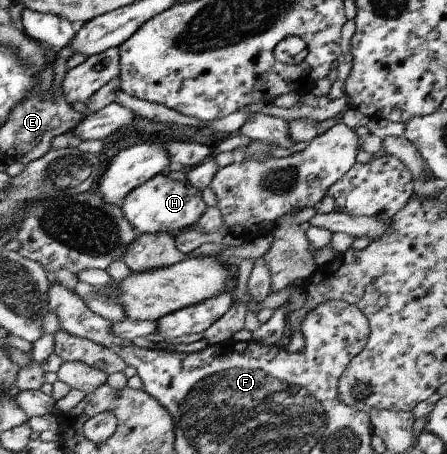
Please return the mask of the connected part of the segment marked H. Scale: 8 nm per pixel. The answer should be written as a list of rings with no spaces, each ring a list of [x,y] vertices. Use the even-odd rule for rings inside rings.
[[[158,173],[132,189],[119,202],[119,206],[124,218],[133,229],[139,230],[142,234],[179,231],[197,221],[206,210],[206,205],[201,200],[201,192],[189,183],[171,180],[165,173]]]

